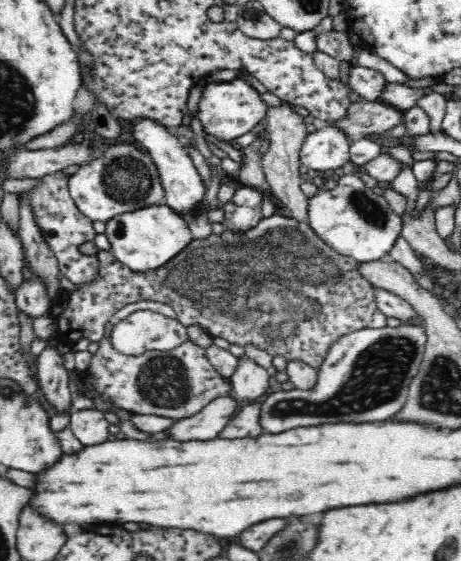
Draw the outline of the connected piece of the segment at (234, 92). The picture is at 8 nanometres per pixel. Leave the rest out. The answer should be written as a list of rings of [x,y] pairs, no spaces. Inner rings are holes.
[[[240,78],[205,86],[198,107],[198,118],[204,132],[222,141],[233,140],[253,131],[256,124],[264,120],[267,108],[261,94]]]

